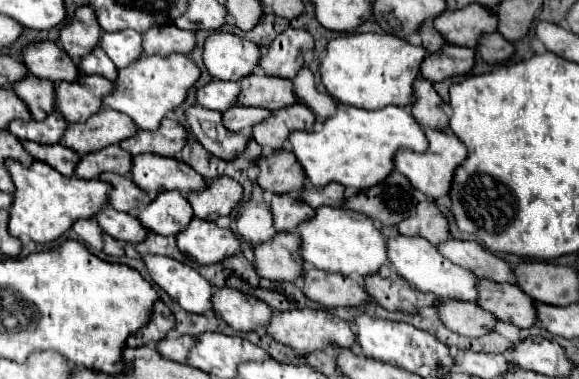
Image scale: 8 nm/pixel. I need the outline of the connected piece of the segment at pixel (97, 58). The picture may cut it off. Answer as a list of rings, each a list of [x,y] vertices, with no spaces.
[[[96,47],[92,53],[82,57],[78,67],[80,67],[80,71],[84,75],[94,75],[96,73],[96,75],[102,75],[102,77],[106,77],[110,81],[114,81],[118,77],[118,69],[108,59],[108,55],[102,51],[102,47]]]

